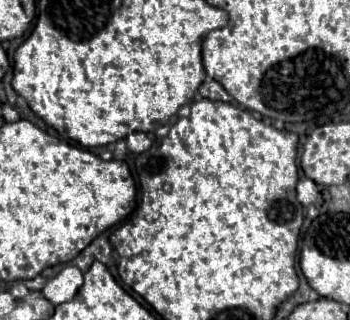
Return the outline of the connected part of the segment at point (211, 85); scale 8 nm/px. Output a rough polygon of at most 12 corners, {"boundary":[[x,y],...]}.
{"boundary":[[205,79],[199,95],[211,101],[233,101],[215,79]]}

